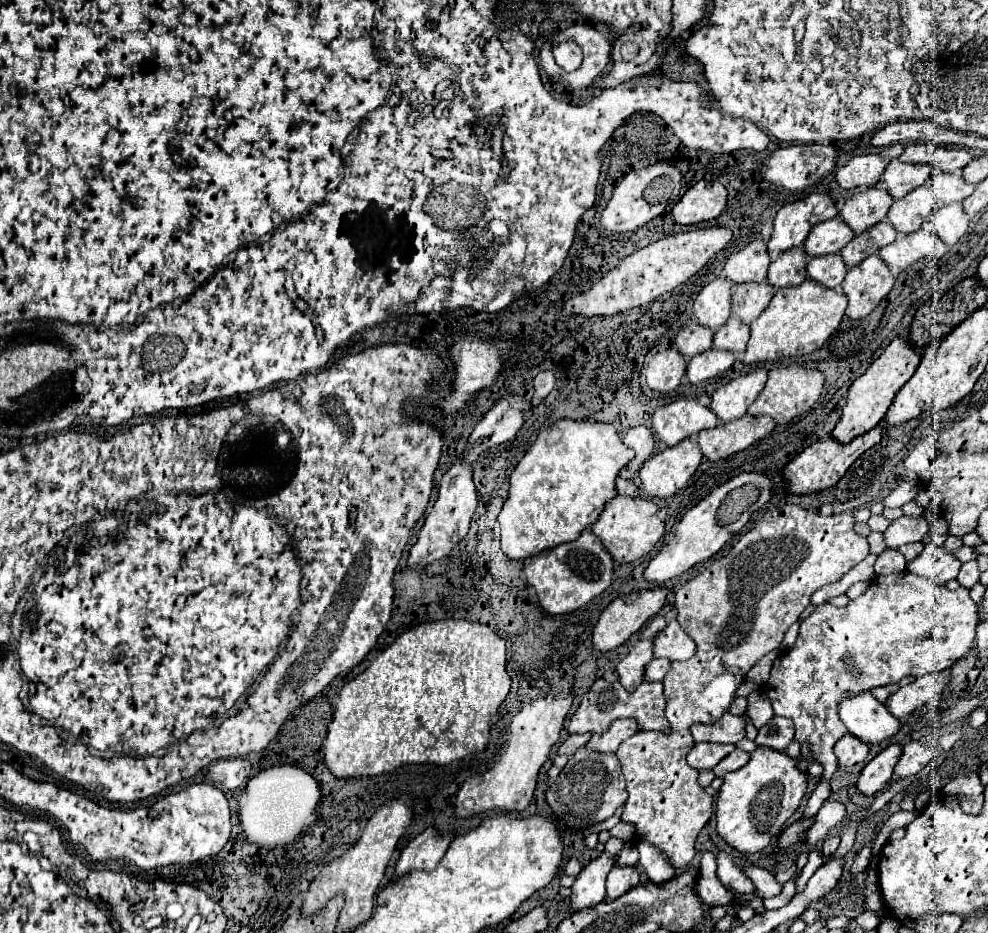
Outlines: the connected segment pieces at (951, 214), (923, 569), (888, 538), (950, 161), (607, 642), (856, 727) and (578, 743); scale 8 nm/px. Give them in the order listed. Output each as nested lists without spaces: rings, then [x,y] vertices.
[[[952,203],[946,207],[940,207],[932,217],[930,217],[932,225],[936,227],[936,233],[940,235],[940,239],[952,247],[960,241],[960,237],[968,231],[970,227],[970,219],[964,213],[960,203]]]
[[[928,543],[916,559],[908,561],[906,569],[914,575],[922,575],[940,585],[946,585],[948,581],[956,579],[956,575],[960,573],[960,565],[962,563],[954,555],[946,553],[942,547],[936,547],[934,543]]]
[[[900,517],[890,523],[890,527],[884,531],[884,541],[890,549],[898,549],[906,543],[922,541],[928,533],[926,517]]]
[[[908,145],[904,153],[898,157],[902,163],[928,163],[932,169],[940,169],[944,173],[960,173],[972,155],[964,149],[944,149],[936,145]]]
[[[650,589],[650,591],[640,591],[630,597],[618,597],[612,601],[600,615],[592,643],[598,651],[606,653],[616,649],[618,645],[626,643],[630,635],[640,631],[640,627],[652,619],[666,601],[666,589]]]
[[[860,691],[838,703],[838,715],[852,735],[866,743],[880,743],[900,729],[900,721],[870,693]]]
[[[584,733],[584,735],[570,735],[560,747],[558,747],[558,755],[566,755],[566,757],[572,757],[580,747],[584,747],[586,743],[590,741],[590,735]]]

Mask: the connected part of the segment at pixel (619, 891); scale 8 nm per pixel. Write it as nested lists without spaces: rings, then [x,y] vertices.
[[[614,863],[612,871],[608,873],[608,883],[606,883],[608,899],[616,899],[616,897],[624,895],[628,889],[632,889],[638,883],[640,883],[640,875],[638,875],[636,867],[622,867],[622,865]]]

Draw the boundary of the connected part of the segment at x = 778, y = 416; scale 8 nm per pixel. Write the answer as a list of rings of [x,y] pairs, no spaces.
[[[778,367],[778,369],[772,369],[768,373],[768,381],[766,381],[764,391],[752,403],[748,413],[754,415],[754,417],[770,415],[778,425],[784,425],[784,423],[792,421],[794,417],[798,417],[800,413],[808,411],[820,399],[822,387],[824,387],[824,375],[816,369],[804,369],[804,367]]]

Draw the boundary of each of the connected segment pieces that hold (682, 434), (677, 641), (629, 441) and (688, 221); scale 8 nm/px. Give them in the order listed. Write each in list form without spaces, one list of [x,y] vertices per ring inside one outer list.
[[[678,399],[662,405],[652,417],[654,433],[668,447],[716,425],[718,417],[708,407],[702,407],[696,399]]]
[[[670,621],[666,629],[656,635],[654,643],[656,643],[654,657],[666,657],[670,661],[686,661],[696,655],[694,639],[690,639],[690,635],[684,633],[678,621]]]
[[[634,427],[624,435],[624,443],[634,449],[636,457],[620,471],[620,477],[622,479],[632,479],[640,471],[640,467],[648,461],[648,457],[652,455],[654,435],[652,435],[652,431],[648,427]]]
[[[698,181],[672,207],[672,217],[678,225],[694,225],[716,219],[726,207],[726,189],[718,181]]]

